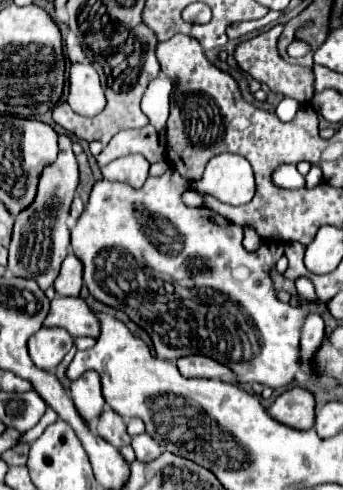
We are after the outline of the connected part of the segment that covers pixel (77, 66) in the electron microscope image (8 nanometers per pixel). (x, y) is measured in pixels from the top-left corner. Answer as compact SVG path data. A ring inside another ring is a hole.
M88 61L72 63L70 67L68 105L74 113L82 117L96 117L106 107L106 95L100 87L98 73L92 69Z

